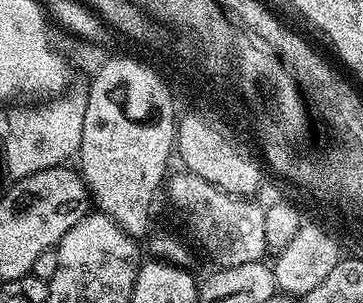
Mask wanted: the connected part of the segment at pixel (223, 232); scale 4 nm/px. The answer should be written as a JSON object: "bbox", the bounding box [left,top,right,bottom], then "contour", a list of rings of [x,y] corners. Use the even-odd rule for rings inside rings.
{"bbox":[166,170,268,268],"contour":[[[187,170],[173,171],[166,180],[168,200],[180,220],[192,231],[200,248],[222,268],[242,266],[246,262],[263,261],[268,247],[266,246],[266,218],[264,208],[256,205],[252,198],[240,194],[224,192],[218,186],[198,178],[198,174]]]}

